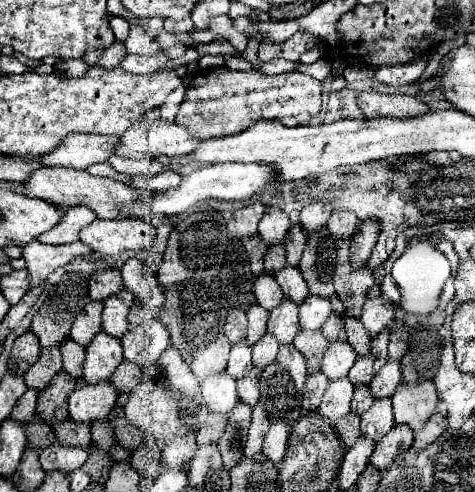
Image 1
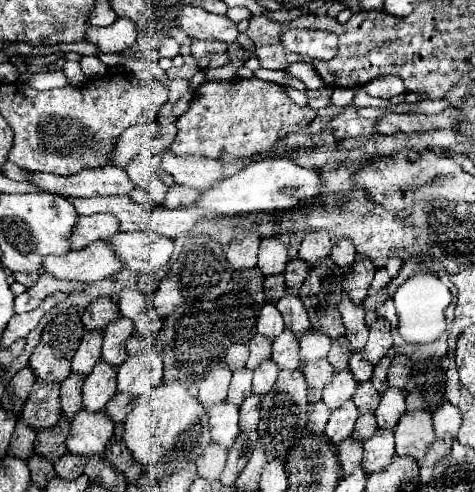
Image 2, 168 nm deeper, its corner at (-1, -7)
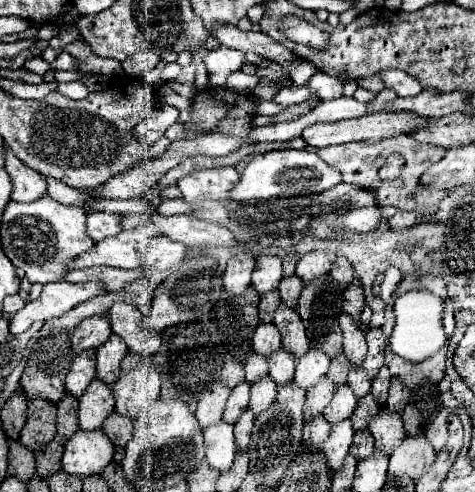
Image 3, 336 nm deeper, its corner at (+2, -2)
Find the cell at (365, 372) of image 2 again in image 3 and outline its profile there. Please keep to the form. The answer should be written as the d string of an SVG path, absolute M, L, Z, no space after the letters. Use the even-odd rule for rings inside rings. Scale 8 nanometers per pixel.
M352 366L350 374L348 374L348 386L352 388L352 392L362 398L370 392L370 380L366 378L366 372L362 370L362 366Z

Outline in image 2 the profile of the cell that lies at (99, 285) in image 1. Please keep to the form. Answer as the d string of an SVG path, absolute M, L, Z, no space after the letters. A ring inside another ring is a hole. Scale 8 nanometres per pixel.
M99 297L97 301L93 301L85 313L83 313L83 323L89 331L93 329L105 329L107 323L111 323L113 319L119 317L119 311L117 311L117 303L113 297Z

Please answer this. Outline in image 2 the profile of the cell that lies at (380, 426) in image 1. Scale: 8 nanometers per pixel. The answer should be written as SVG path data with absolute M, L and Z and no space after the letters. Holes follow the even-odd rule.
M379 427L371 437L363 441L363 463L361 465L365 473L375 473L375 471L385 469L393 455L395 455L393 431L385 431L385 427Z

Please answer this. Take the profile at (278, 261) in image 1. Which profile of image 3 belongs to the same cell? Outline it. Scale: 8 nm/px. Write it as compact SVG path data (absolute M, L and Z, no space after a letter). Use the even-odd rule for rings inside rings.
M278 292L262 296L262 300L260 300L260 320L262 322L272 322L274 320L274 310L276 310L278 304L280 304Z

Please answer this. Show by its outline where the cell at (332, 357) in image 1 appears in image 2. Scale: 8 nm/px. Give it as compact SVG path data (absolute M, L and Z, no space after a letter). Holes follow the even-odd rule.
M349 367L341 369L341 371L335 371L333 379L329 385L325 385L325 391L323 391L323 401L329 409L335 409L339 407L343 401L351 399L353 393L355 393L355 387L357 387L357 381L353 377L353 373L349 371Z

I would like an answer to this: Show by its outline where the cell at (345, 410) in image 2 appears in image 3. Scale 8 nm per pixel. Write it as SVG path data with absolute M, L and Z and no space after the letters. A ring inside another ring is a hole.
M342 420L342 422L332 426L330 438L326 440L326 446L322 450L326 460L328 460L328 466L332 468L332 472L340 470L344 458L348 456L348 450L350 450L350 444L352 444L352 436L354 436L354 430L350 426L350 420Z

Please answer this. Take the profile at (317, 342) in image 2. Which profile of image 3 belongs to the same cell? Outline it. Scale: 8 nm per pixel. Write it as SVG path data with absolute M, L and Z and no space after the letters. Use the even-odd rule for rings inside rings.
M310 348L302 358L296 360L296 376L294 382L296 386L308 390L312 386L316 386L322 376L328 374L328 366L330 366L330 358L326 354L322 354L316 348Z

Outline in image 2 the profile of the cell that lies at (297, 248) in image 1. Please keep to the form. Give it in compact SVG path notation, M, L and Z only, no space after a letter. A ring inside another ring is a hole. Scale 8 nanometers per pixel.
M301 257L291 259L291 261L287 263L287 267L285 267L285 273L283 273L283 275L285 275L285 285L287 285L287 289L291 289L293 293L299 293L303 281L305 281L305 277L307 277L307 269L309 269L309 265L307 265L305 261L301 261Z

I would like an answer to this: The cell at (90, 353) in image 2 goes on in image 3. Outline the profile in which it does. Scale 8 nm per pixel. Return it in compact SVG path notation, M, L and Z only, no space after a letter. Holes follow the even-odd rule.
M86 350L74 358L72 370L66 376L66 392L80 398L88 384L96 378L96 350Z

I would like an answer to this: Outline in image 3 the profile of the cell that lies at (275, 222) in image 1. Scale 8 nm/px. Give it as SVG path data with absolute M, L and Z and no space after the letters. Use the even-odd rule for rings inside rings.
M260 256L252 274L252 286L258 294L268 294L278 288L282 280L282 260L278 256Z

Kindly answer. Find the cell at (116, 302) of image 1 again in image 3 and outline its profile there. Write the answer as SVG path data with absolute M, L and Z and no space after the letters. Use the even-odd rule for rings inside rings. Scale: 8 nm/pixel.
M112 334L108 342L96 350L96 376L104 384L112 386L120 376L120 362L126 354L128 354L128 348L124 346L122 338Z

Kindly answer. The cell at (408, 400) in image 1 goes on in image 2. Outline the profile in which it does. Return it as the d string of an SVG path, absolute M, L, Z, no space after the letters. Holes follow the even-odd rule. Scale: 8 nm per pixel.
M427 409L419 411L405 411L405 415L399 419L395 431L395 449L397 455L411 455L421 463L425 451L435 439L433 431L433 419Z

